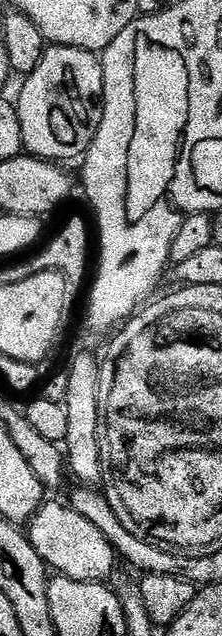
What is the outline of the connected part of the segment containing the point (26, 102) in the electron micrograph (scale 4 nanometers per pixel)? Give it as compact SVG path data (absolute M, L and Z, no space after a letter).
M48 45L41 56L41 64L22 79L23 87L17 97L21 116L23 149L28 155L45 158L56 164L67 164L70 158L82 159L95 138L103 119L103 63L92 51L77 46Z

